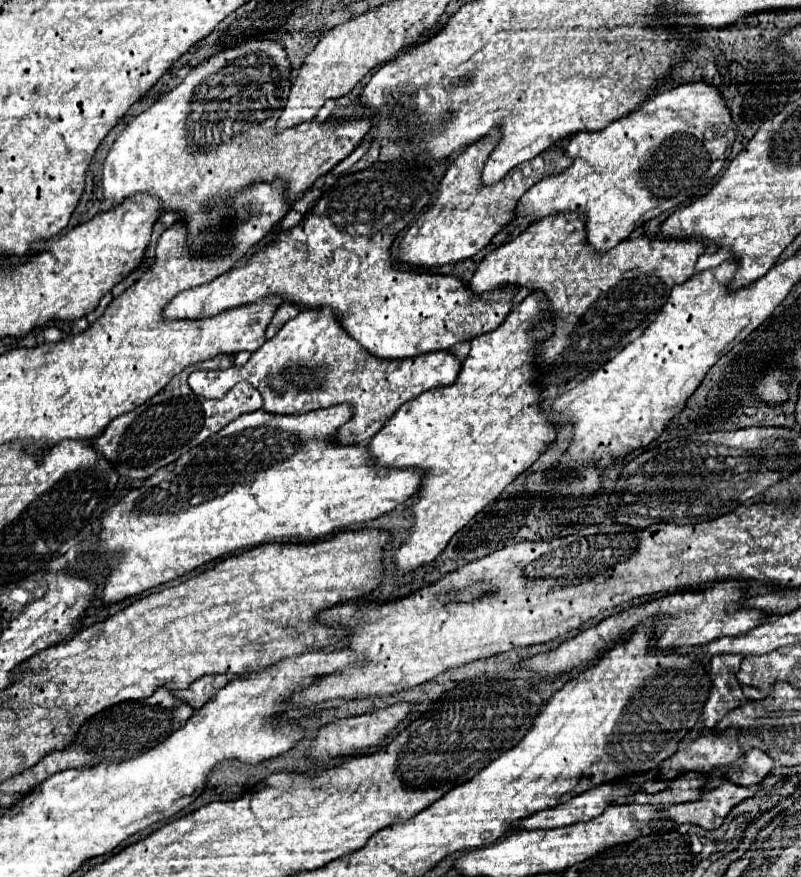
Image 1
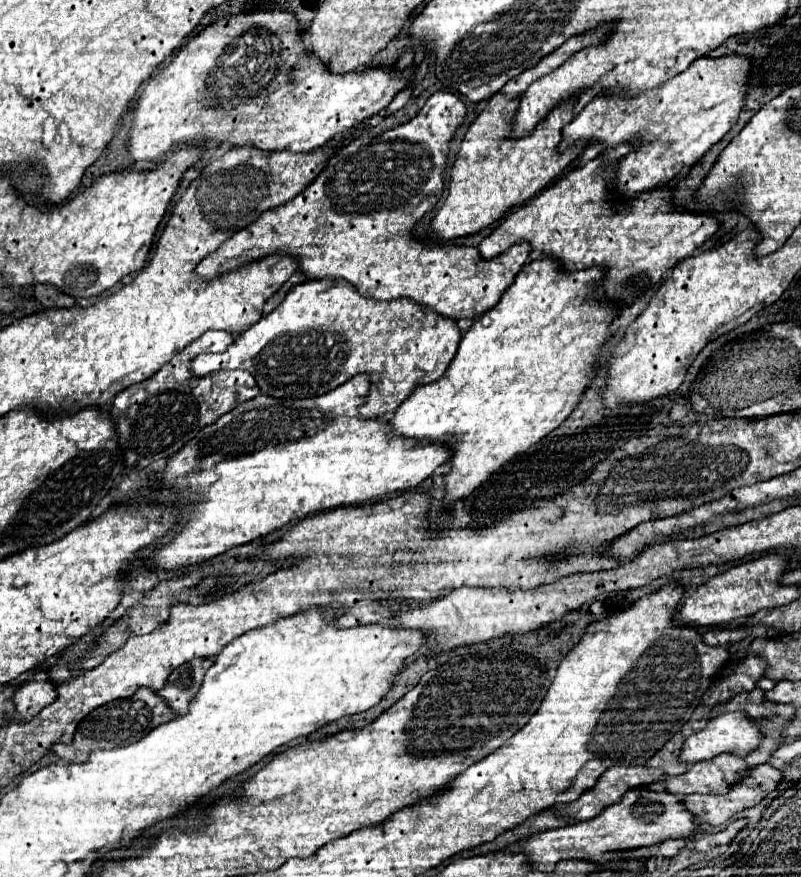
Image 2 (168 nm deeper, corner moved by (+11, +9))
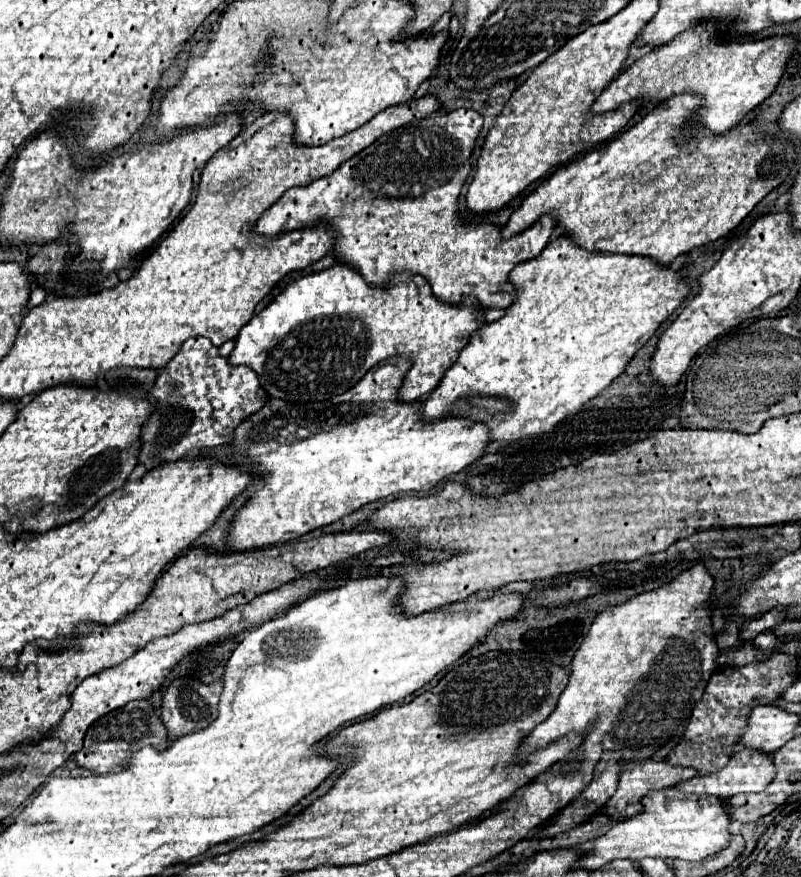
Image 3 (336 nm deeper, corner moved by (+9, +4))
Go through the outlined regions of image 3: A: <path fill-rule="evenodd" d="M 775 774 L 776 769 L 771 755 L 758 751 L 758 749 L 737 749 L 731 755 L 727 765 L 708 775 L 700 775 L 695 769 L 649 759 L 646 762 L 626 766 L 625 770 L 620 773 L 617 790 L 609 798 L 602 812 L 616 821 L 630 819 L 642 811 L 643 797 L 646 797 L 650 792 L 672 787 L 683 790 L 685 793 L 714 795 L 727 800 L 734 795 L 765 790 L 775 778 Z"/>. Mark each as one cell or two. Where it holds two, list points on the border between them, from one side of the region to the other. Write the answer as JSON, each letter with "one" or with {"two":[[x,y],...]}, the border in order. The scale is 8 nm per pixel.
{"A":{"two":[[700,775],[687,778],[673,786]]}}

